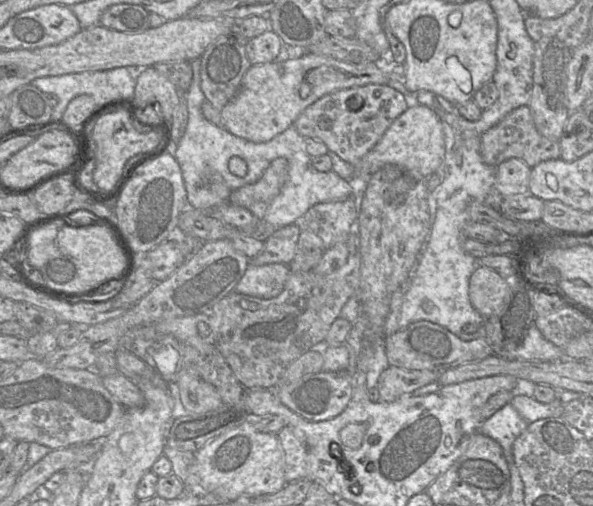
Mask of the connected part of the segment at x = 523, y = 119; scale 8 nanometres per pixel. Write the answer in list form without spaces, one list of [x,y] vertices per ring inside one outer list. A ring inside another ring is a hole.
[[[524,105],[512,110],[482,135],[480,153],[483,162],[493,168],[510,158],[520,159],[533,168],[543,161],[560,158],[561,148],[559,141],[552,141],[537,130],[529,106]]]

